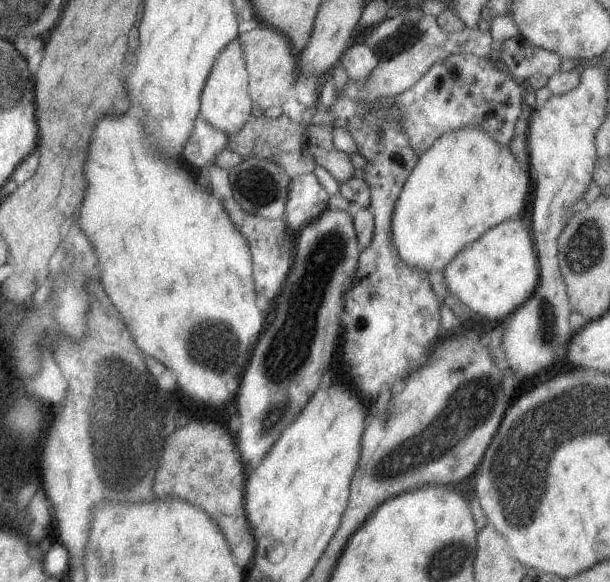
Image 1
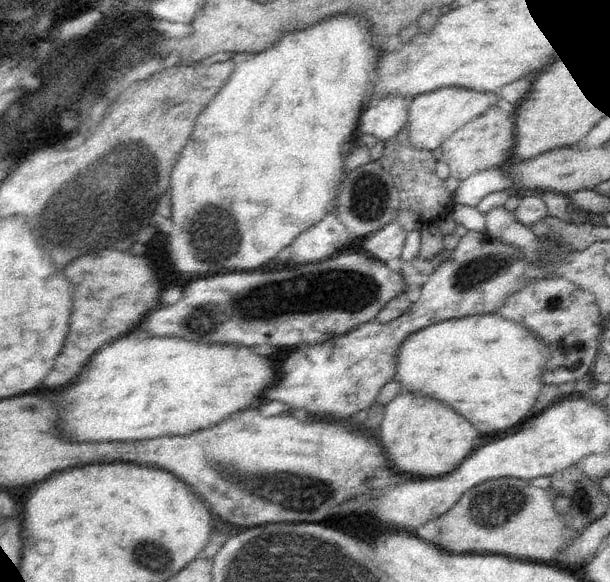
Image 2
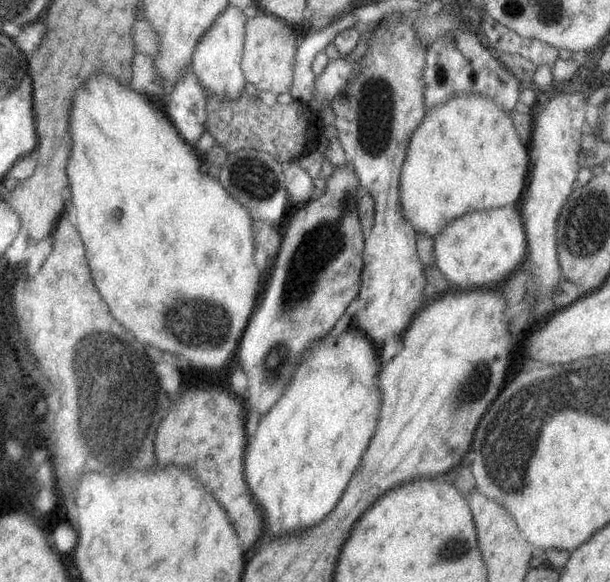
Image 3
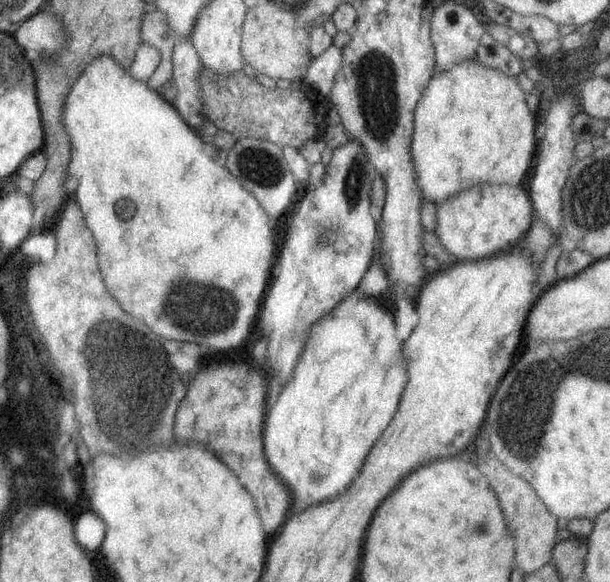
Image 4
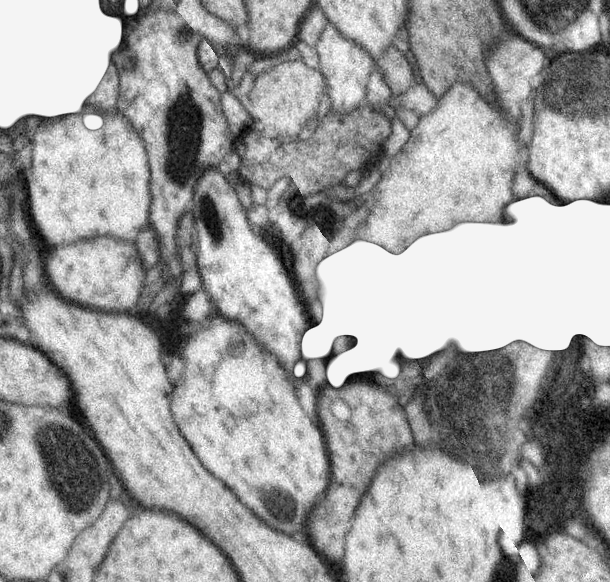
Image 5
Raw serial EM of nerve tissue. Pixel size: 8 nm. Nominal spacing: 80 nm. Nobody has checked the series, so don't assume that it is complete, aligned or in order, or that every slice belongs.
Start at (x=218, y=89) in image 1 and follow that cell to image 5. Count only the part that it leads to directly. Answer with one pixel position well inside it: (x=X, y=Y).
(x=345, y=67)

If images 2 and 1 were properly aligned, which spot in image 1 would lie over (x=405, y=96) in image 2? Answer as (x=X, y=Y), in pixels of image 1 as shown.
(x=193, y=103)

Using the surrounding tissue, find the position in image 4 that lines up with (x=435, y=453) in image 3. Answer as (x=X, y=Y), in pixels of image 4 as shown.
(x=453, y=432)

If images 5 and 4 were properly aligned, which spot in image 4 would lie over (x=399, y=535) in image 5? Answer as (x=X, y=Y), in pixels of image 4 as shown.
(x=205, y=510)

